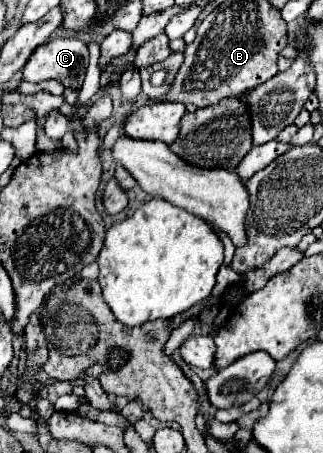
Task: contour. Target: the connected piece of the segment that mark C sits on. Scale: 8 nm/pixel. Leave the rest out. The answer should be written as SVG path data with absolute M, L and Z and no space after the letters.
M61 36L61 38L53 38L49 44L43 44L39 46L33 56L29 58L29 62L25 64L23 68L23 80L27 82L43 82L43 80L59 80L65 88L81 88L83 80L85 80L85 70L87 70L87 64L89 64L89 50L87 46L77 40L77 38L67 38L67 36Z

